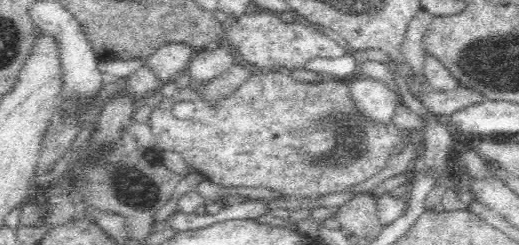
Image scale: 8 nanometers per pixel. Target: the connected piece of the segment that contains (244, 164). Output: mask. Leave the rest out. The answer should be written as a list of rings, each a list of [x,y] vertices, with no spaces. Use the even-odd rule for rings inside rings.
[[[275,69],[253,73],[253,77],[231,95],[217,99],[207,97],[209,95],[203,95],[203,91],[193,85],[177,89],[173,97],[163,97],[163,101],[153,107],[147,125],[159,153],[179,153],[189,163],[189,167],[221,187],[265,187],[275,193],[295,195],[297,199],[303,199],[303,195],[329,195],[347,191],[355,185],[367,185],[371,177],[379,175],[387,167],[391,151],[397,145],[405,145],[407,137],[405,131],[397,129],[395,123],[389,123],[387,127],[367,123],[349,101],[345,81],[327,79],[323,83],[305,83],[297,81],[287,71]],[[183,101],[195,105],[195,115],[185,121],[173,115],[173,107]]]

